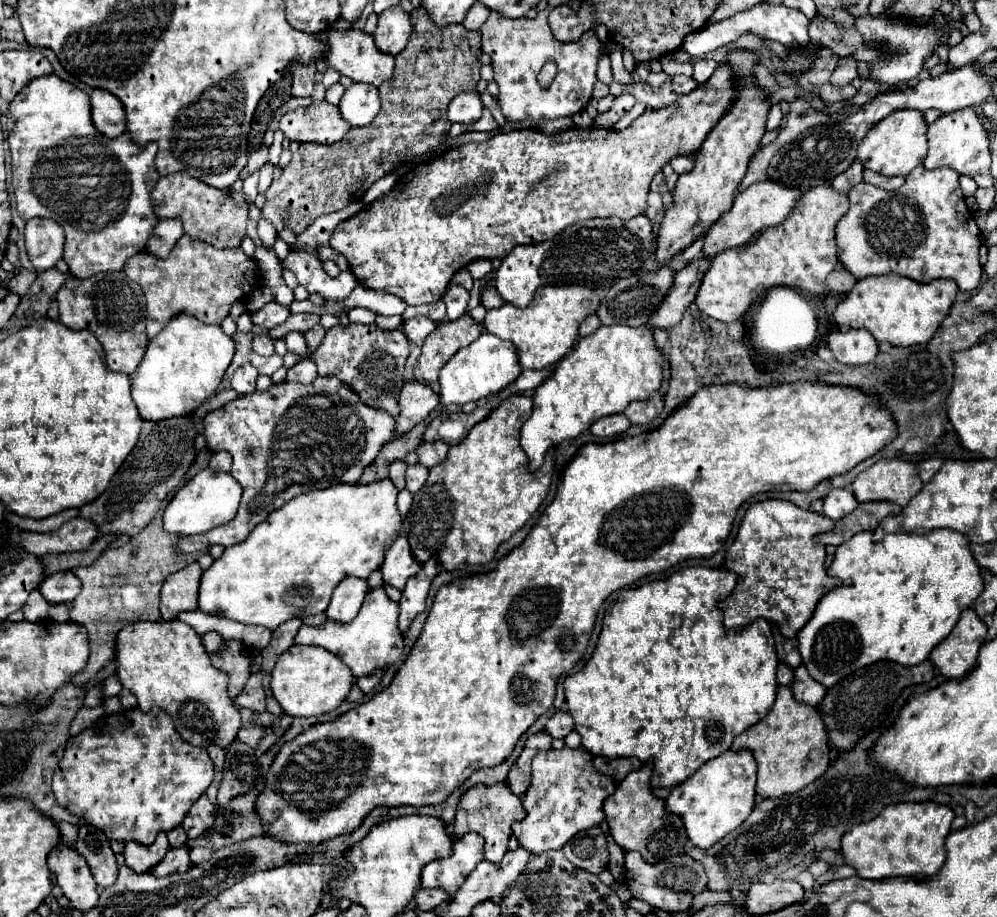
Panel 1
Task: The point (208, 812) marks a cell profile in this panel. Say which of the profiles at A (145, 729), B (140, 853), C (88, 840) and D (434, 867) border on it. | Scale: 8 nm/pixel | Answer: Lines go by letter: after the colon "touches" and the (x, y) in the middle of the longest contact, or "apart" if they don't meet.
A: touches (190, 807)
B: apart
C: apart
D: apart

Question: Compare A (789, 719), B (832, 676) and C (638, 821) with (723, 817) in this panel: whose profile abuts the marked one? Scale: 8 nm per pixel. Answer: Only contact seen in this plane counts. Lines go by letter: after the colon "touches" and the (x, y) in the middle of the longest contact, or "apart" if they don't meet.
A: touches (755, 761)
B: apart
C: touches (680, 816)

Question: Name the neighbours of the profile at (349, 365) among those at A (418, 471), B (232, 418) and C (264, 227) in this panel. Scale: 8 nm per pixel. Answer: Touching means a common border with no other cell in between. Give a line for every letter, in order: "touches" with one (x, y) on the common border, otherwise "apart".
A: apart
B: touches (358, 395)
C: apart

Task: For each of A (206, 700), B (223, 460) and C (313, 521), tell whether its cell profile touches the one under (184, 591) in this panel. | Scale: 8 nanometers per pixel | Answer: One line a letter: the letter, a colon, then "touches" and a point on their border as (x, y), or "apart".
A: touches (168, 619)
B: apart
C: touches (198, 589)

